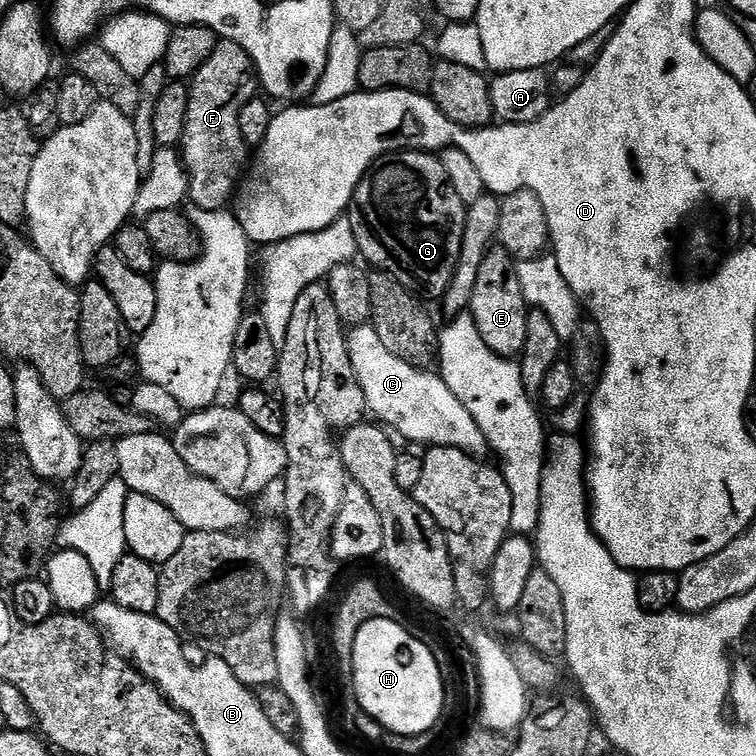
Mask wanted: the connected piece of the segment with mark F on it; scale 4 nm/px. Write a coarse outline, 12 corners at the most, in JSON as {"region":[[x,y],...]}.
{"region":[[233,40],[191,77],[182,141],[187,195],[218,212],[250,164],[238,130],[258,96]]}

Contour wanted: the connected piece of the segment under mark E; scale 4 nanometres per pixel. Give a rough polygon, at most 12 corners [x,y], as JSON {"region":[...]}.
{"region":[[493,246],[470,314],[494,354],[526,346],[517,261]]}

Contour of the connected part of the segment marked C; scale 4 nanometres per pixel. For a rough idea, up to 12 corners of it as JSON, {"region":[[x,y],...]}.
{"region":[[347,333],[368,412],[423,446],[483,457],[478,422],[435,371]]}

